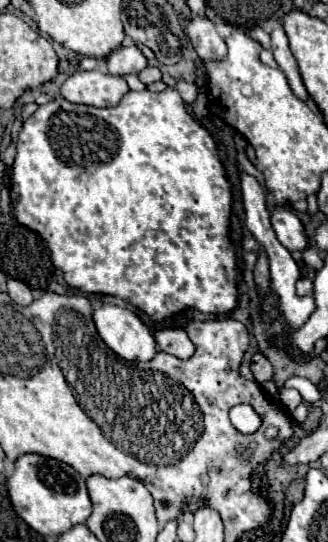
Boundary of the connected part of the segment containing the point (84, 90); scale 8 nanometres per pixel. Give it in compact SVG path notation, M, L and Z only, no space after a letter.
M76 71L60 87L62 97L70 103L84 103L94 107L112 107L128 93L128 85L122 77L108 75L104 71Z

